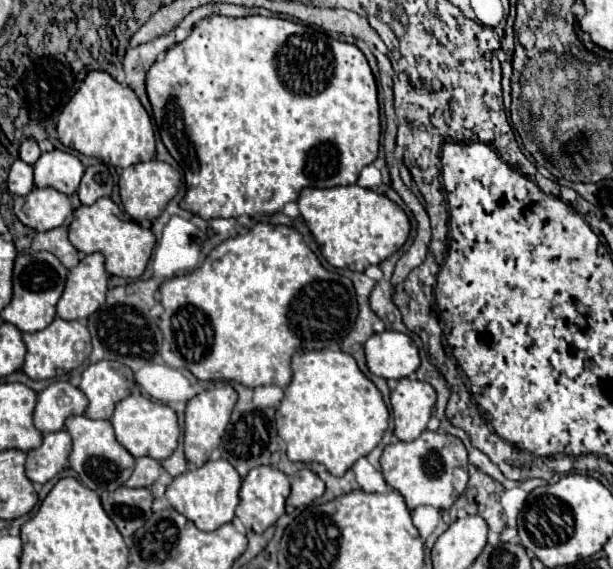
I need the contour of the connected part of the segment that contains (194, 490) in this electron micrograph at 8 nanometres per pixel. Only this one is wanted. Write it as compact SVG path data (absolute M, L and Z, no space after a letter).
M208 460L198 468L190 468L184 474L176 476L172 484L166 488L166 498L172 508L192 520L200 530L216 530L226 522L232 522L234 510L238 506L238 490L242 478L238 472L228 464L228 460Z

